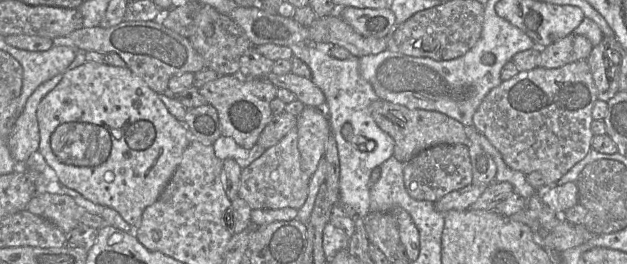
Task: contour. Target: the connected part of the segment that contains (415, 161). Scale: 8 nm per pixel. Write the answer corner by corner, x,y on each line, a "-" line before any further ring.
465,144
435,145
404,163
403,178
407,193
418,201
435,202
472,183
472,165

